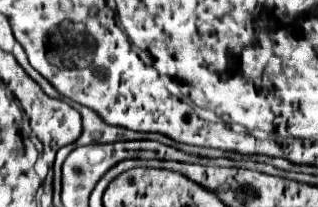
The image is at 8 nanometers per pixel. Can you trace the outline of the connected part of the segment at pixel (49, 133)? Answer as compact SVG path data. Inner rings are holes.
M17 77L17 99L23 107L23 111L27 113L29 117L29 125L31 125L31 131L37 135L37 139L43 143L43 159L53 165L53 159L55 159L55 153L67 145L67 143L73 143L79 135L81 135L81 115L65 101L59 101L59 99L51 99L43 93L43 89L31 79L31 77Z

